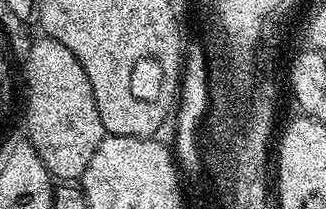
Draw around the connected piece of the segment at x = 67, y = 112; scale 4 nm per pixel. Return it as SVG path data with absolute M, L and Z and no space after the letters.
M46 35L40 39L33 40L30 53L23 60L27 139L35 146L35 154L39 154L50 176L61 182L77 182L107 133L103 118L99 118L99 106L95 106L91 82L87 82L79 58L63 42L55 42Z

